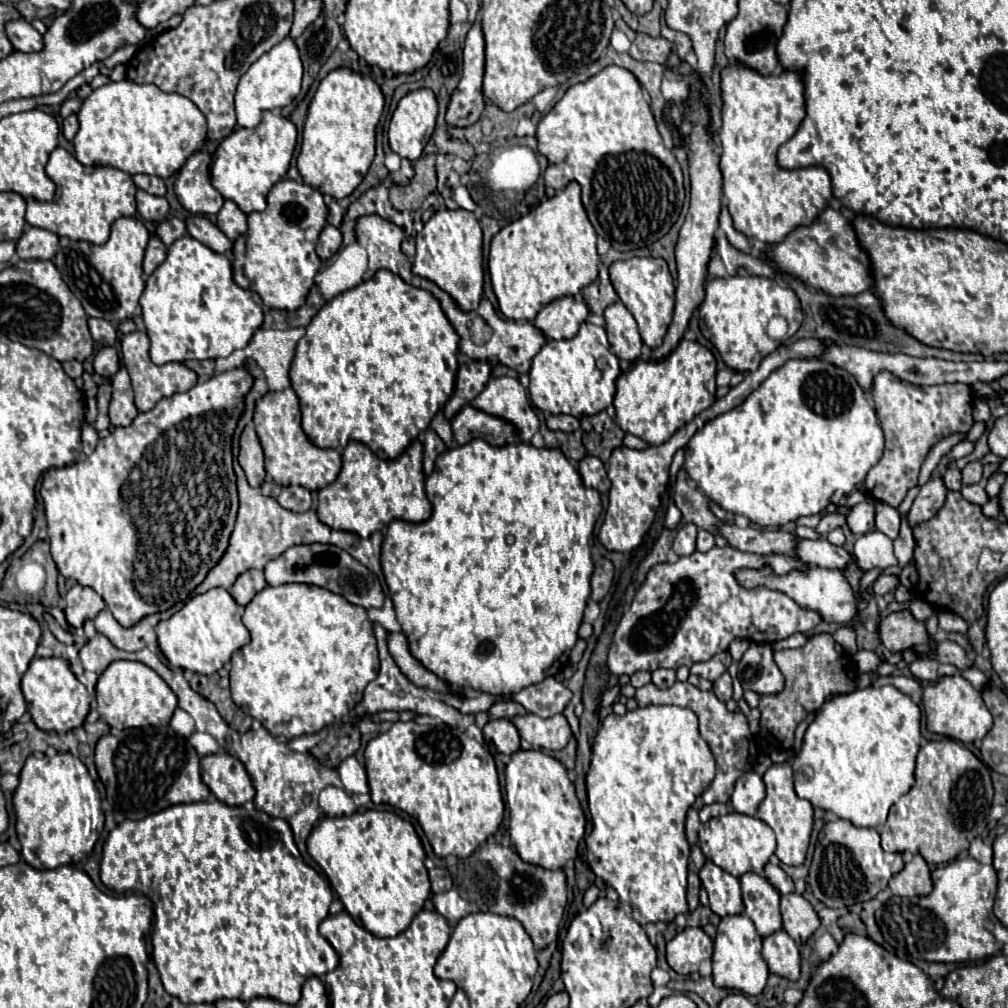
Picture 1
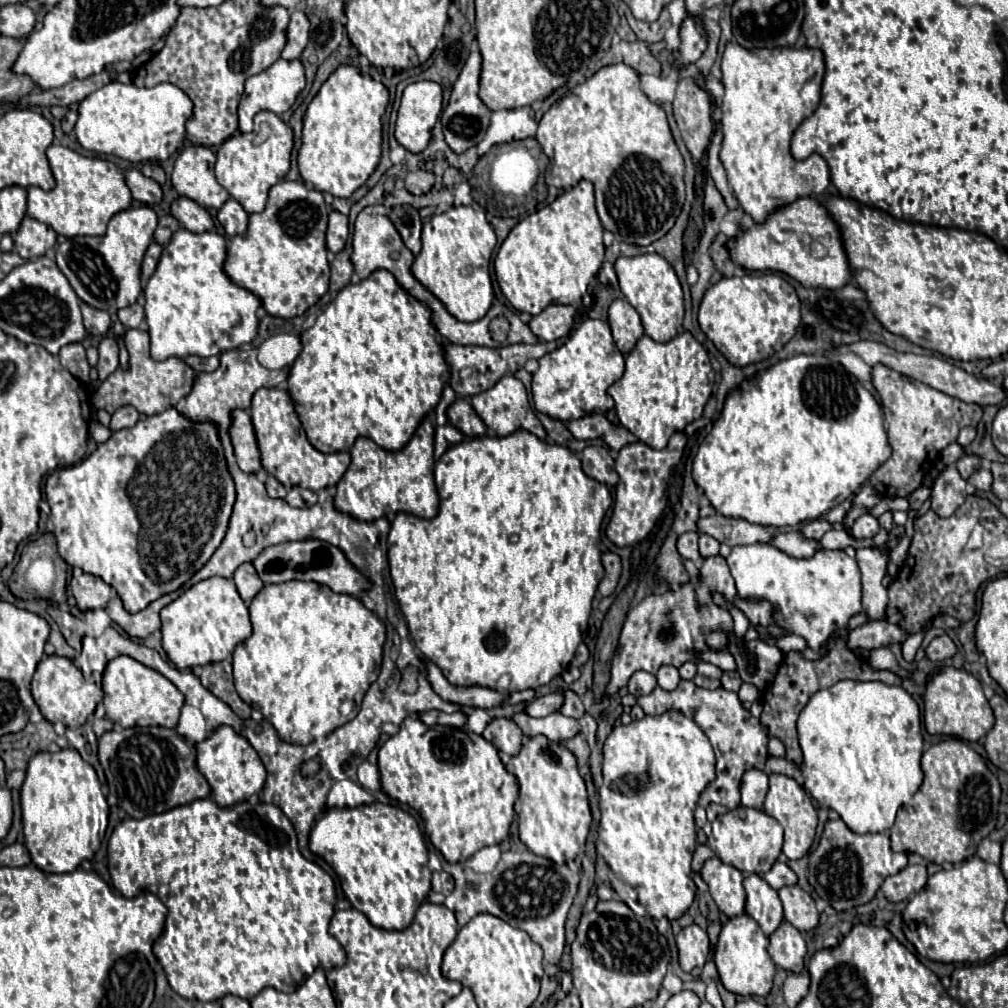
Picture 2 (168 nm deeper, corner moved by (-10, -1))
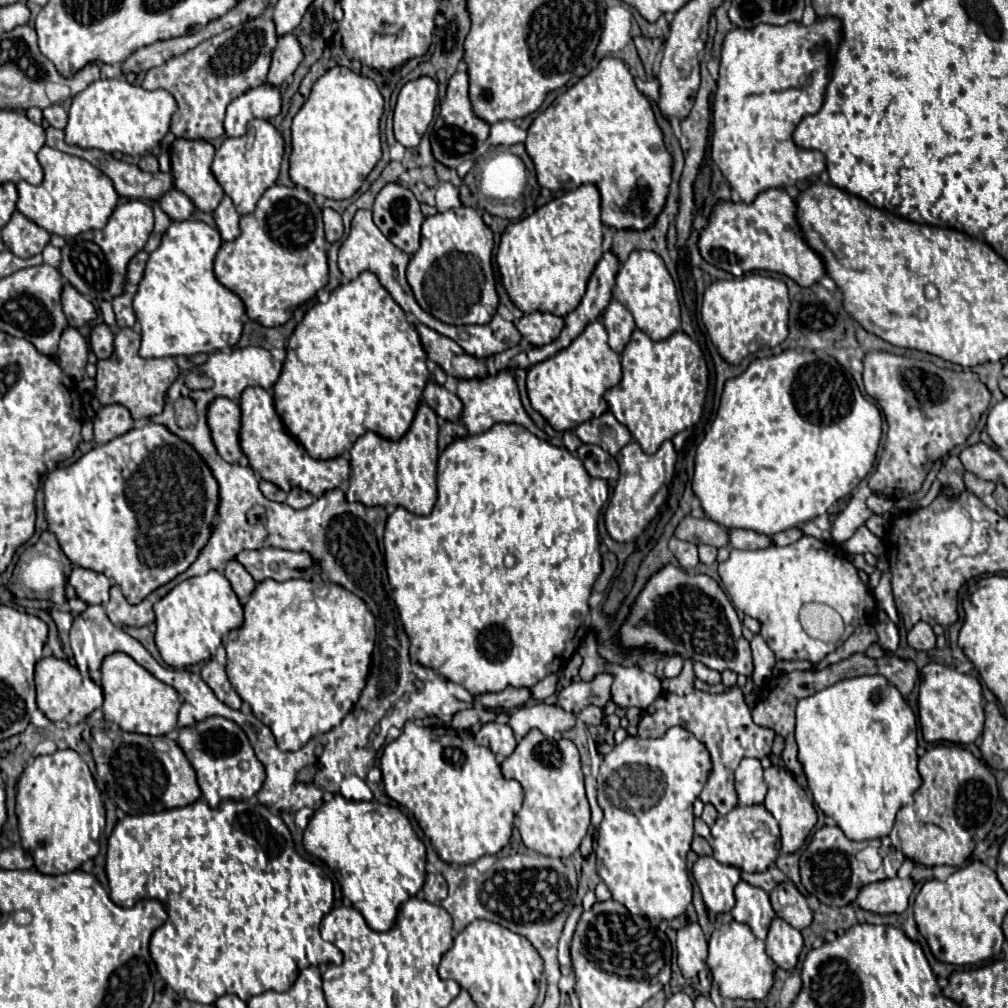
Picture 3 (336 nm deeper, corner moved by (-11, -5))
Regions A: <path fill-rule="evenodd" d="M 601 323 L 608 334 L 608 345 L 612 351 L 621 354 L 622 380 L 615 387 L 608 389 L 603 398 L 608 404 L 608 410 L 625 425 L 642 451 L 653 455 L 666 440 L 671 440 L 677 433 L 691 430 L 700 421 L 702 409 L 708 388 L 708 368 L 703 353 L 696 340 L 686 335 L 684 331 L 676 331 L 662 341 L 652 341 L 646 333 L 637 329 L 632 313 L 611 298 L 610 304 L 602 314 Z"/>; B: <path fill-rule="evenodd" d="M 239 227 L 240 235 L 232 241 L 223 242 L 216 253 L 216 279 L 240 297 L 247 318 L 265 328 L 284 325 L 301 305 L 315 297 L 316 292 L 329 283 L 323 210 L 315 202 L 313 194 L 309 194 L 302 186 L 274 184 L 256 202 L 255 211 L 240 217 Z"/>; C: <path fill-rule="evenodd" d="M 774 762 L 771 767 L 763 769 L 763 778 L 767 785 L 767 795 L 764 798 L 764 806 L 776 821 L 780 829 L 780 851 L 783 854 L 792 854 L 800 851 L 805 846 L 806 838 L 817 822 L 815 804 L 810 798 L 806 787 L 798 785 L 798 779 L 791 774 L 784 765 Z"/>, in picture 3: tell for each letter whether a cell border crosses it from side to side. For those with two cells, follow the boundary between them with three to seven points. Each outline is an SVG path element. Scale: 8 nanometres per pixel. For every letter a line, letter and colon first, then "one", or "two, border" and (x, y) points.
A: two, border (636, 327), (621, 350), (621, 354)
B: one
C: one

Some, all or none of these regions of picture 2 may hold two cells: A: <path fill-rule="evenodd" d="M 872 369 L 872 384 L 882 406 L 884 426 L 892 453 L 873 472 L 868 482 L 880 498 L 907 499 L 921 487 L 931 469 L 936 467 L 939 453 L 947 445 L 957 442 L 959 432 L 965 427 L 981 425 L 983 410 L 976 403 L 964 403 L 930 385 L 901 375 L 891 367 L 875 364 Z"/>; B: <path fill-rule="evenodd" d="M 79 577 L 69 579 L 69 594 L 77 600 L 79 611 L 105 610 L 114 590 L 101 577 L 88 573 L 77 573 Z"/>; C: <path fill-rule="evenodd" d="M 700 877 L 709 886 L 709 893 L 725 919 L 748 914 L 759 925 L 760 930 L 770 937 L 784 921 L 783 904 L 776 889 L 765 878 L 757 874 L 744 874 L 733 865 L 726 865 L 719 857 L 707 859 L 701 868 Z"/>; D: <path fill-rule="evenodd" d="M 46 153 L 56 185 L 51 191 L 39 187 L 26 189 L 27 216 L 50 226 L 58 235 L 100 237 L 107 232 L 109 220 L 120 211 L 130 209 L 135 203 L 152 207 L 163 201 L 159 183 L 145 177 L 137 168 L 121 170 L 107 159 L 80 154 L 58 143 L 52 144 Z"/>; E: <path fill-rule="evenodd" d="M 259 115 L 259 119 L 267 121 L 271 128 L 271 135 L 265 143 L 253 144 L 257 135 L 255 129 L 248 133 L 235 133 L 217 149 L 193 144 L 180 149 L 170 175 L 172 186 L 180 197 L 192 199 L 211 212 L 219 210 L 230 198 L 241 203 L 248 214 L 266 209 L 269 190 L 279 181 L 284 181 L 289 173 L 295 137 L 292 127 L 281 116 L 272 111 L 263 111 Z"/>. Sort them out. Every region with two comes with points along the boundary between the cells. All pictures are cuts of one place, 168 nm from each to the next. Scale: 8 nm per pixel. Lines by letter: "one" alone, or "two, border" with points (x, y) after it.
A: one
B: one
C: two, border (745, 875), (742, 880), (742, 887), (746, 895), (744, 903), (744, 911), (746, 913)
D: two, border (124, 170), (123, 174), (126, 185), (135, 202)
E: two, border (215, 149), (214, 177), (230, 197)

